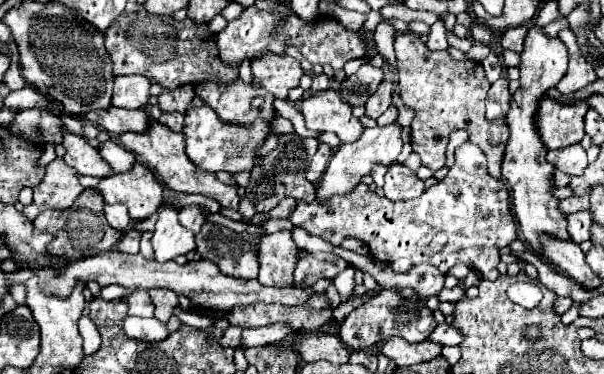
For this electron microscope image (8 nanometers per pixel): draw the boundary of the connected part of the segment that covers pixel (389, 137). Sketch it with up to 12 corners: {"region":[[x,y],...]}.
{"region":[[401,125],[365,129],[341,145],[317,199],[345,195],[373,165],[401,153]]}

